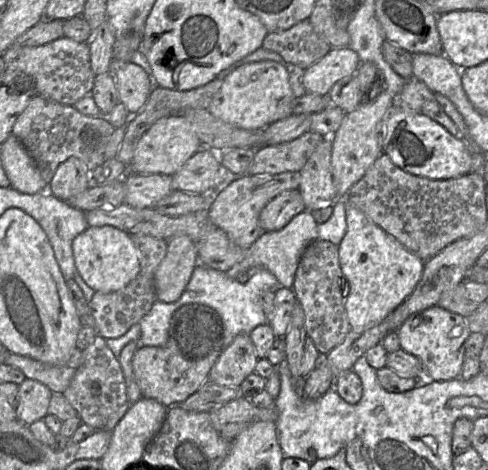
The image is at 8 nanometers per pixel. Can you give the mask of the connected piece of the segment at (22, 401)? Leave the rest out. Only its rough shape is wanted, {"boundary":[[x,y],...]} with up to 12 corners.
{"boundary":[[25,379],[16,396],[17,420],[44,419],[53,392]]}

